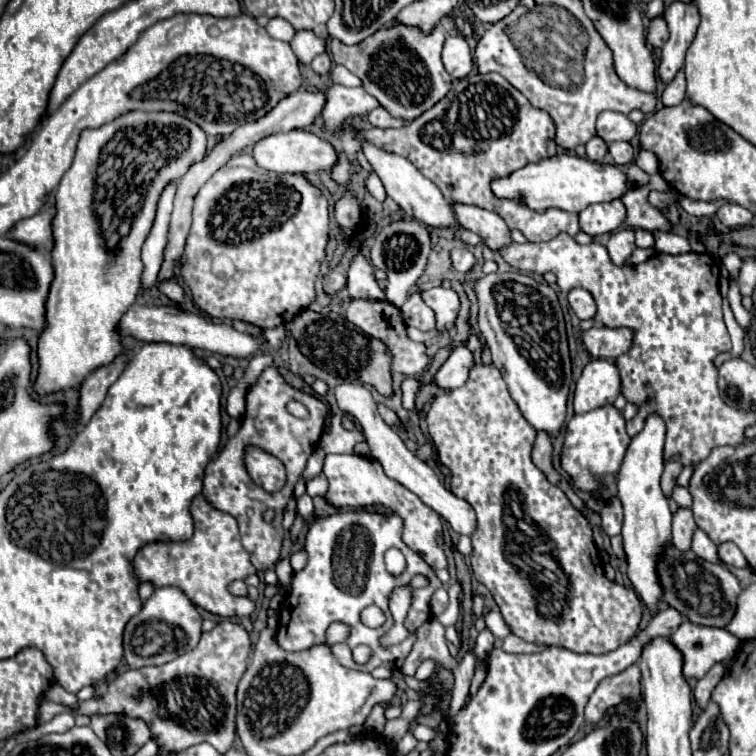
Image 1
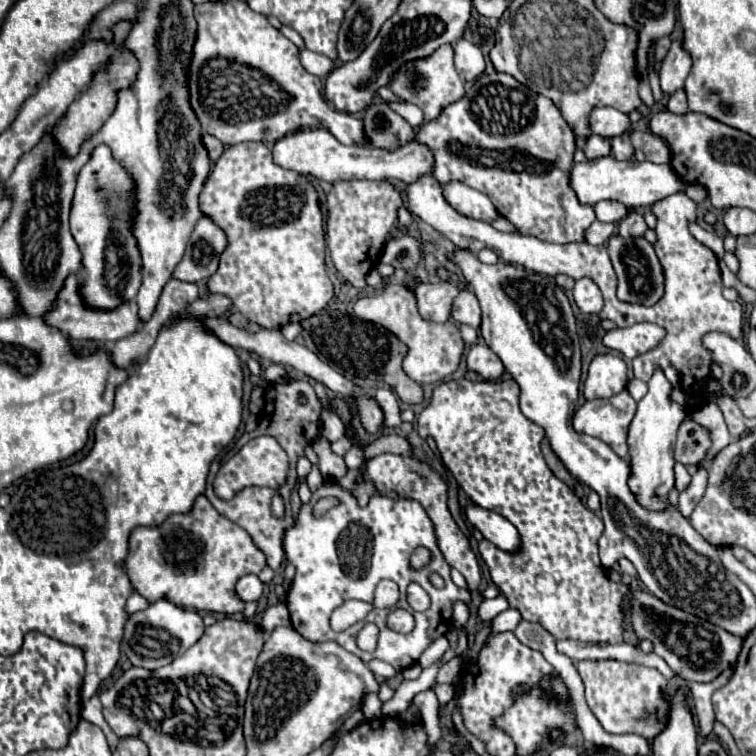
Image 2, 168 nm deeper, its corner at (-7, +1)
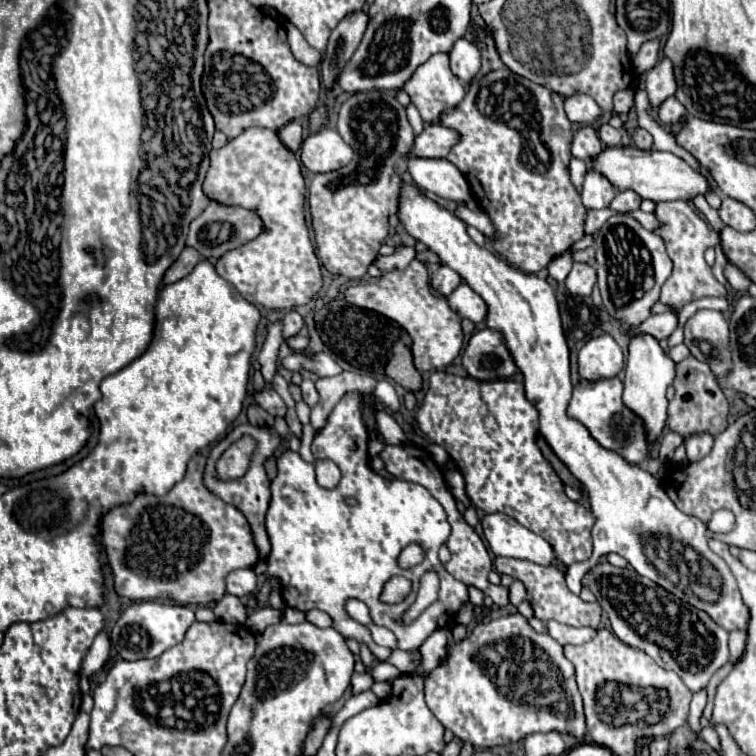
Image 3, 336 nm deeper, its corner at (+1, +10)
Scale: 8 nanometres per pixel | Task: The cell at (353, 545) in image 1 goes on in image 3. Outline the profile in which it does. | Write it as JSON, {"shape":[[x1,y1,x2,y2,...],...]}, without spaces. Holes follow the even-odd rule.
{"shape":[[345,393,333,407,327,423,315,433,311,451,315,459,331,459,341,465,341,481,335,489,325,489,315,479,315,465,301,459,297,451,283,449,277,455,277,475,271,481,271,503,267,511,267,533,271,539,271,553,267,557,267,571,281,583,285,603,299,611,321,609,331,615,333,627,345,637,367,643,377,659,387,659,391,649,379,647,367,627,359,625,345,613,345,601,355,597,363,601,375,625,391,629,397,637,397,649,417,649,435,629,443,629,457,615,459,607,469,601,467,587,449,575,437,559,439,547,447,541,451,527,441,503,421,485,403,479,385,479,369,467,369,435,361,417,363,393],[407,545,421,545,425,557,411,569,401,569,397,557],[435,571,439,575,439,597,431,603,419,619,411,625,399,625,397,617,415,601,419,579,423,573],[393,575,403,575,413,581,411,595,397,603,385,605,379,601,381,589]]}

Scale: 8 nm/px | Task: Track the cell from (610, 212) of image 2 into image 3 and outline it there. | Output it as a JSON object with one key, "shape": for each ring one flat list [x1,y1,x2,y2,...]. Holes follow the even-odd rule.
{"shape":[[591,167,587,169,585,181,583,181,583,191,581,191,581,199,587,209,609,207,615,193,617,193,617,189,607,181,607,177,603,177,601,173,595,173,595,169,591,169]]}

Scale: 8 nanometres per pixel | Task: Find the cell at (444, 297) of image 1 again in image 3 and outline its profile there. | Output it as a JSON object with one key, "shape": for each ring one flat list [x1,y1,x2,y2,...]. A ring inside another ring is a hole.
{"shape":[[465,281,447,297,447,301,455,313,473,323,481,323,487,317,487,303]]}

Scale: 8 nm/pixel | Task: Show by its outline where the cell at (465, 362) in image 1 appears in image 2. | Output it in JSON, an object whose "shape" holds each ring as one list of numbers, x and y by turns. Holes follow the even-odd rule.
{"shape":[[473,344,467,354,467,368,479,372,487,380,495,380,503,374,503,362,485,344]]}

